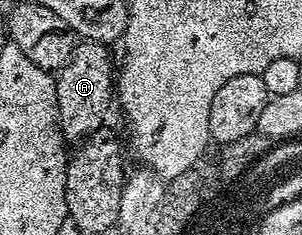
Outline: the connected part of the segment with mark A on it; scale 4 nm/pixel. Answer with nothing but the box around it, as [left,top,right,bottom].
[56,40,116,142]

